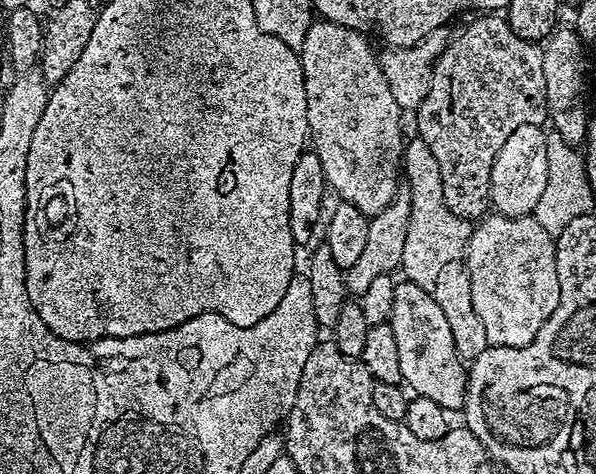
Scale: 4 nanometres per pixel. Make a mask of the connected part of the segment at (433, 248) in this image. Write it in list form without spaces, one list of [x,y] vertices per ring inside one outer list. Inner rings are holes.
[[[412,137],[405,142],[402,173],[406,178],[407,194],[412,201],[408,219],[408,238],[414,241],[414,255],[416,251],[414,281],[422,289],[435,292],[444,274],[465,258],[473,224],[467,219],[454,217],[454,213],[450,213],[450,205],[446,205],[442,173],[426,141],[422,141],[419,137]]]

